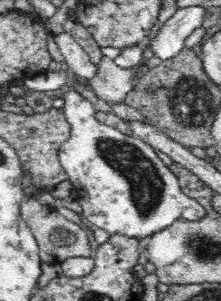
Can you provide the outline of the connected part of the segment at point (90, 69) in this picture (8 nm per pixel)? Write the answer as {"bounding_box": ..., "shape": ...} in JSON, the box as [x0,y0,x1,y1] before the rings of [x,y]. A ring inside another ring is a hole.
{"bounding_box":[54,33,98,80],"shape":[[[60,33],[54,36],[59,51],[65,58],[69,70],[75,75],[86,80],[91,80],[98,72],[98,65],[90,59],[90,56],[78,45],[78,40],[73,39],[68,33]]]}

